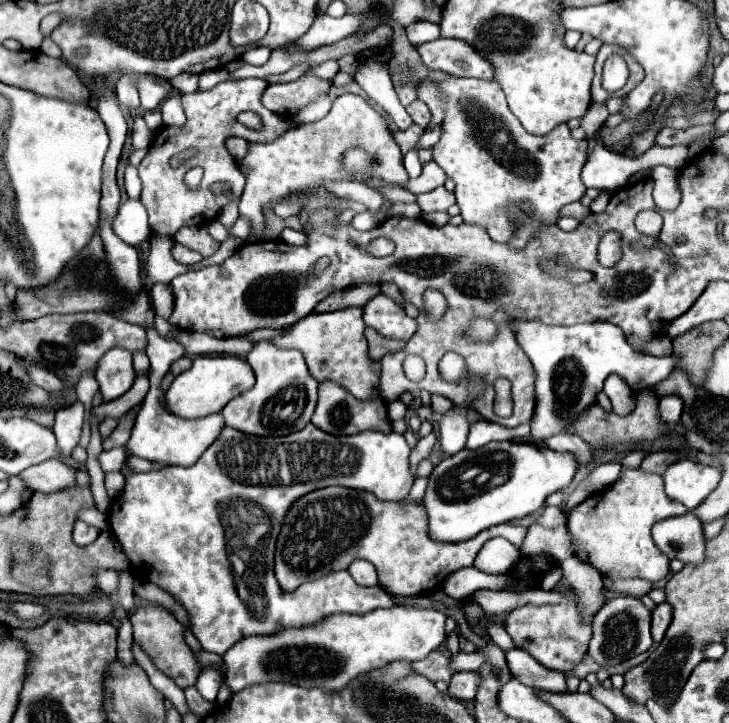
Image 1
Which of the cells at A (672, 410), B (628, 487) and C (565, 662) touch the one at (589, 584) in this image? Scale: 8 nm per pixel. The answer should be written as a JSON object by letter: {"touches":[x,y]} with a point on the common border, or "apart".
{"A":"apart","B":{"touches":[589,565]},"C":{"touches":[579,608]}}

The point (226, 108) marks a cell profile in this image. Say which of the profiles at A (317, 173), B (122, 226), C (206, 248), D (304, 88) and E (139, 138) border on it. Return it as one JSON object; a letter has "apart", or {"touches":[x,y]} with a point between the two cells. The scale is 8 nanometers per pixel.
{"A":{"touches":[272,139]},"B":{"touches":[148,216]},"C":{"touches":[187,225]},"D":{"touches":[267,107]},"E":{"touches":[152,140]}}

